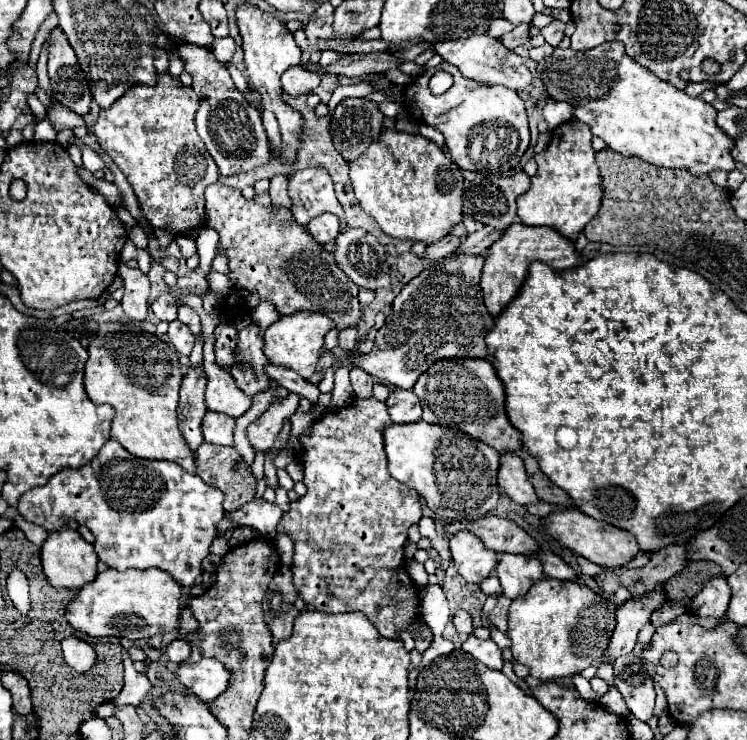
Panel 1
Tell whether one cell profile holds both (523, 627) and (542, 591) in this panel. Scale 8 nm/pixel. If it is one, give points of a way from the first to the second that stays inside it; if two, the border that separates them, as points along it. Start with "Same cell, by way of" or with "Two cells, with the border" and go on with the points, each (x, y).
Same cell, by way of (527, 623), (551, 602)

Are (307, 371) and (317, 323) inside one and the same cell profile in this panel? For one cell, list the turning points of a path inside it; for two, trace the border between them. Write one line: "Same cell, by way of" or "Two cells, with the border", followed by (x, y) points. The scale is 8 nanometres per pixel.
Same cell, by way of (304, 370)

